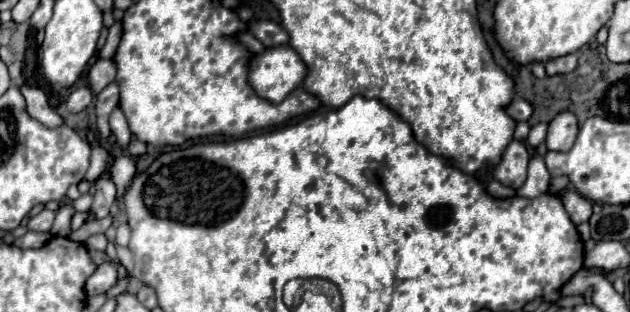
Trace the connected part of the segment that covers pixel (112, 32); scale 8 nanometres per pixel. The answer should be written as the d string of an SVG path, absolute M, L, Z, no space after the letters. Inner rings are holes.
M116 21L110 28L105 45L100 50L101 58L113 58L122 35L122 23Z

